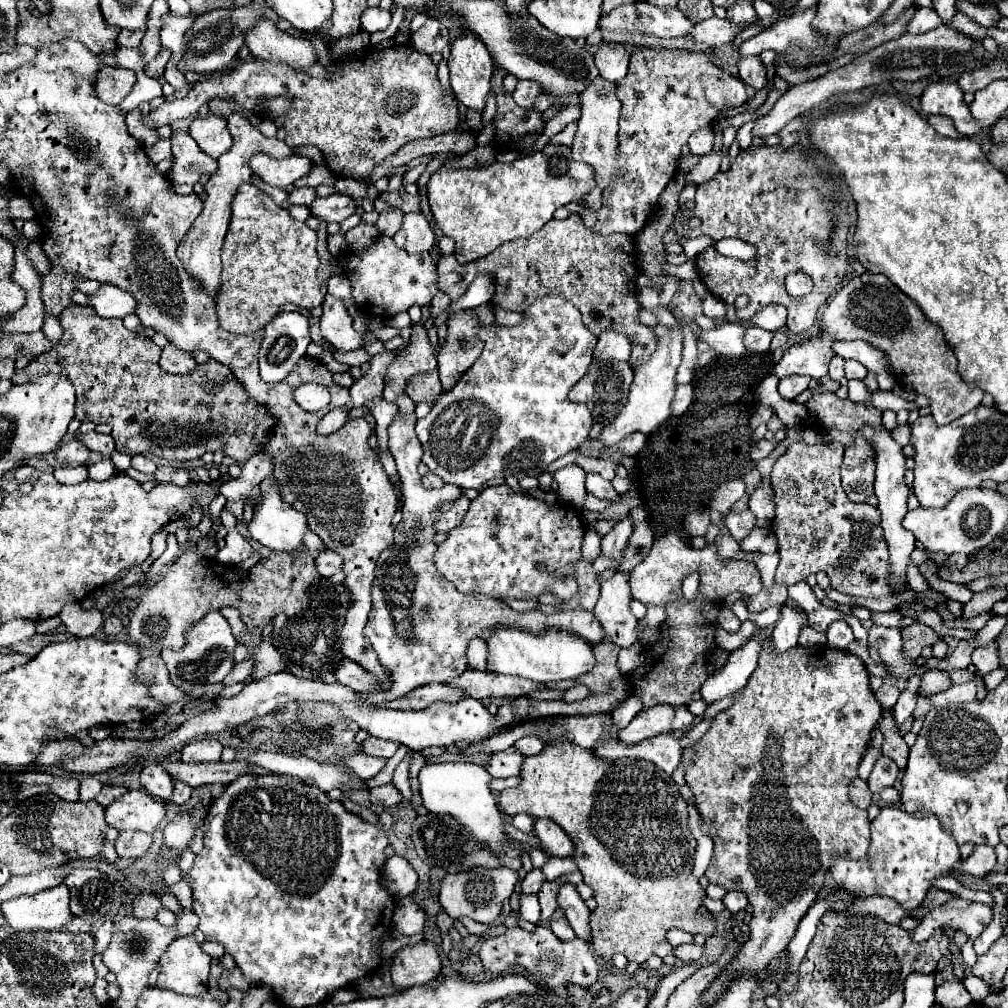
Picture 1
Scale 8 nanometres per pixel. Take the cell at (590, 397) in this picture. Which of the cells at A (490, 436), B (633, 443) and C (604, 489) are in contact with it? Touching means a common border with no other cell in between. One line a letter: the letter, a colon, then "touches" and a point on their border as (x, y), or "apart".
A: touches (581, 402)
B: apart
C: apart

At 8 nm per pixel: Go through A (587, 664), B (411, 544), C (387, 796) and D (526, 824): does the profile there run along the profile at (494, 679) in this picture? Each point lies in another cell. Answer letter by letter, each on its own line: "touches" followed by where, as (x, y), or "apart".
A: touches (515, 675)
B: touches (457, 677)
C: apart
D: apart

